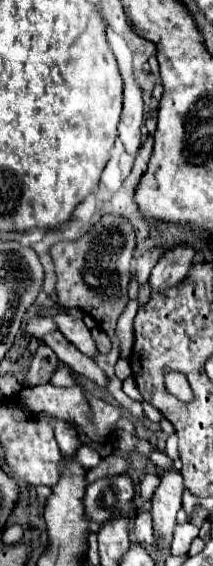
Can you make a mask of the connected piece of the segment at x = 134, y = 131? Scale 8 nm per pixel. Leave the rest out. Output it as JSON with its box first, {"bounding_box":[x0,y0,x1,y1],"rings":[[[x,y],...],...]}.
{"bounding_box":[118,73,144,155],"rings":[[[124,73],[124,111],[118,125],[120,141],[128,153],[136,155],[142,141],[140,129],[144,123],[144,107],[142,107],[142,91],[132,73]]]}

